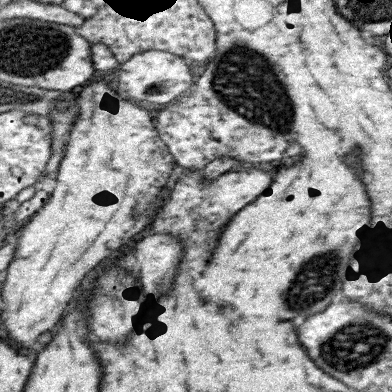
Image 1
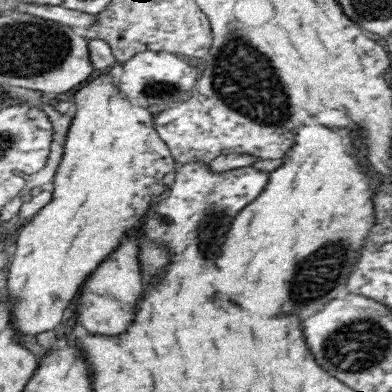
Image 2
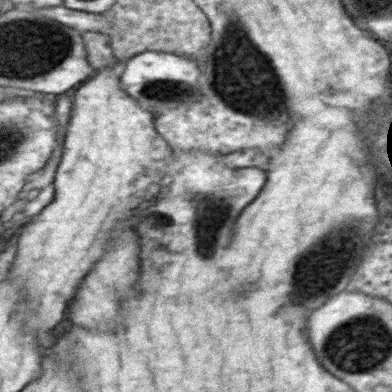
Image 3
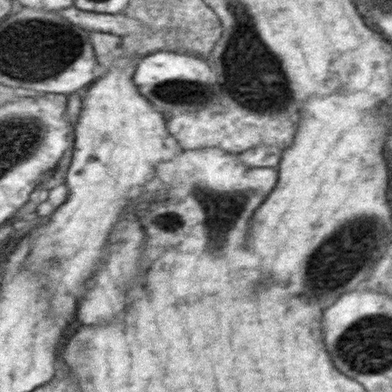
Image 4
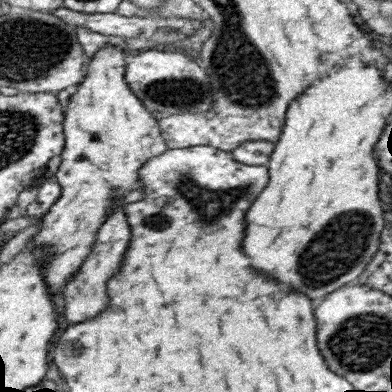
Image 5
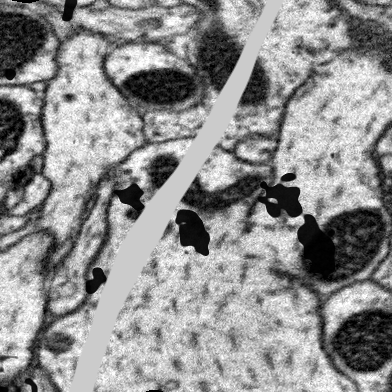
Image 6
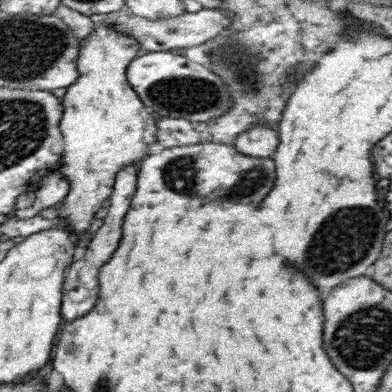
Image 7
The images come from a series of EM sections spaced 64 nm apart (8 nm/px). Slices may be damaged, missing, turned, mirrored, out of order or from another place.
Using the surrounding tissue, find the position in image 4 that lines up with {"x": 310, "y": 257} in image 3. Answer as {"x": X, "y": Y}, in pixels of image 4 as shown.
{"x": 321, "y": 258}

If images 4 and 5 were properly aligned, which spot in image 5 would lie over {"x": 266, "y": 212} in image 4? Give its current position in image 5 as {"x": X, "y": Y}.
{"x": 255, "y": 211}

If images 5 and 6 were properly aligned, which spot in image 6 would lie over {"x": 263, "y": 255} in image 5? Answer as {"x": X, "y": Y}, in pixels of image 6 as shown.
{"x": 259, "y": 253}

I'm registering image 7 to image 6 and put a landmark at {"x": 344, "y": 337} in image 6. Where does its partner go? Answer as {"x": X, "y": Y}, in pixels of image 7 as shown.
{"x": 340, "y": 337}

